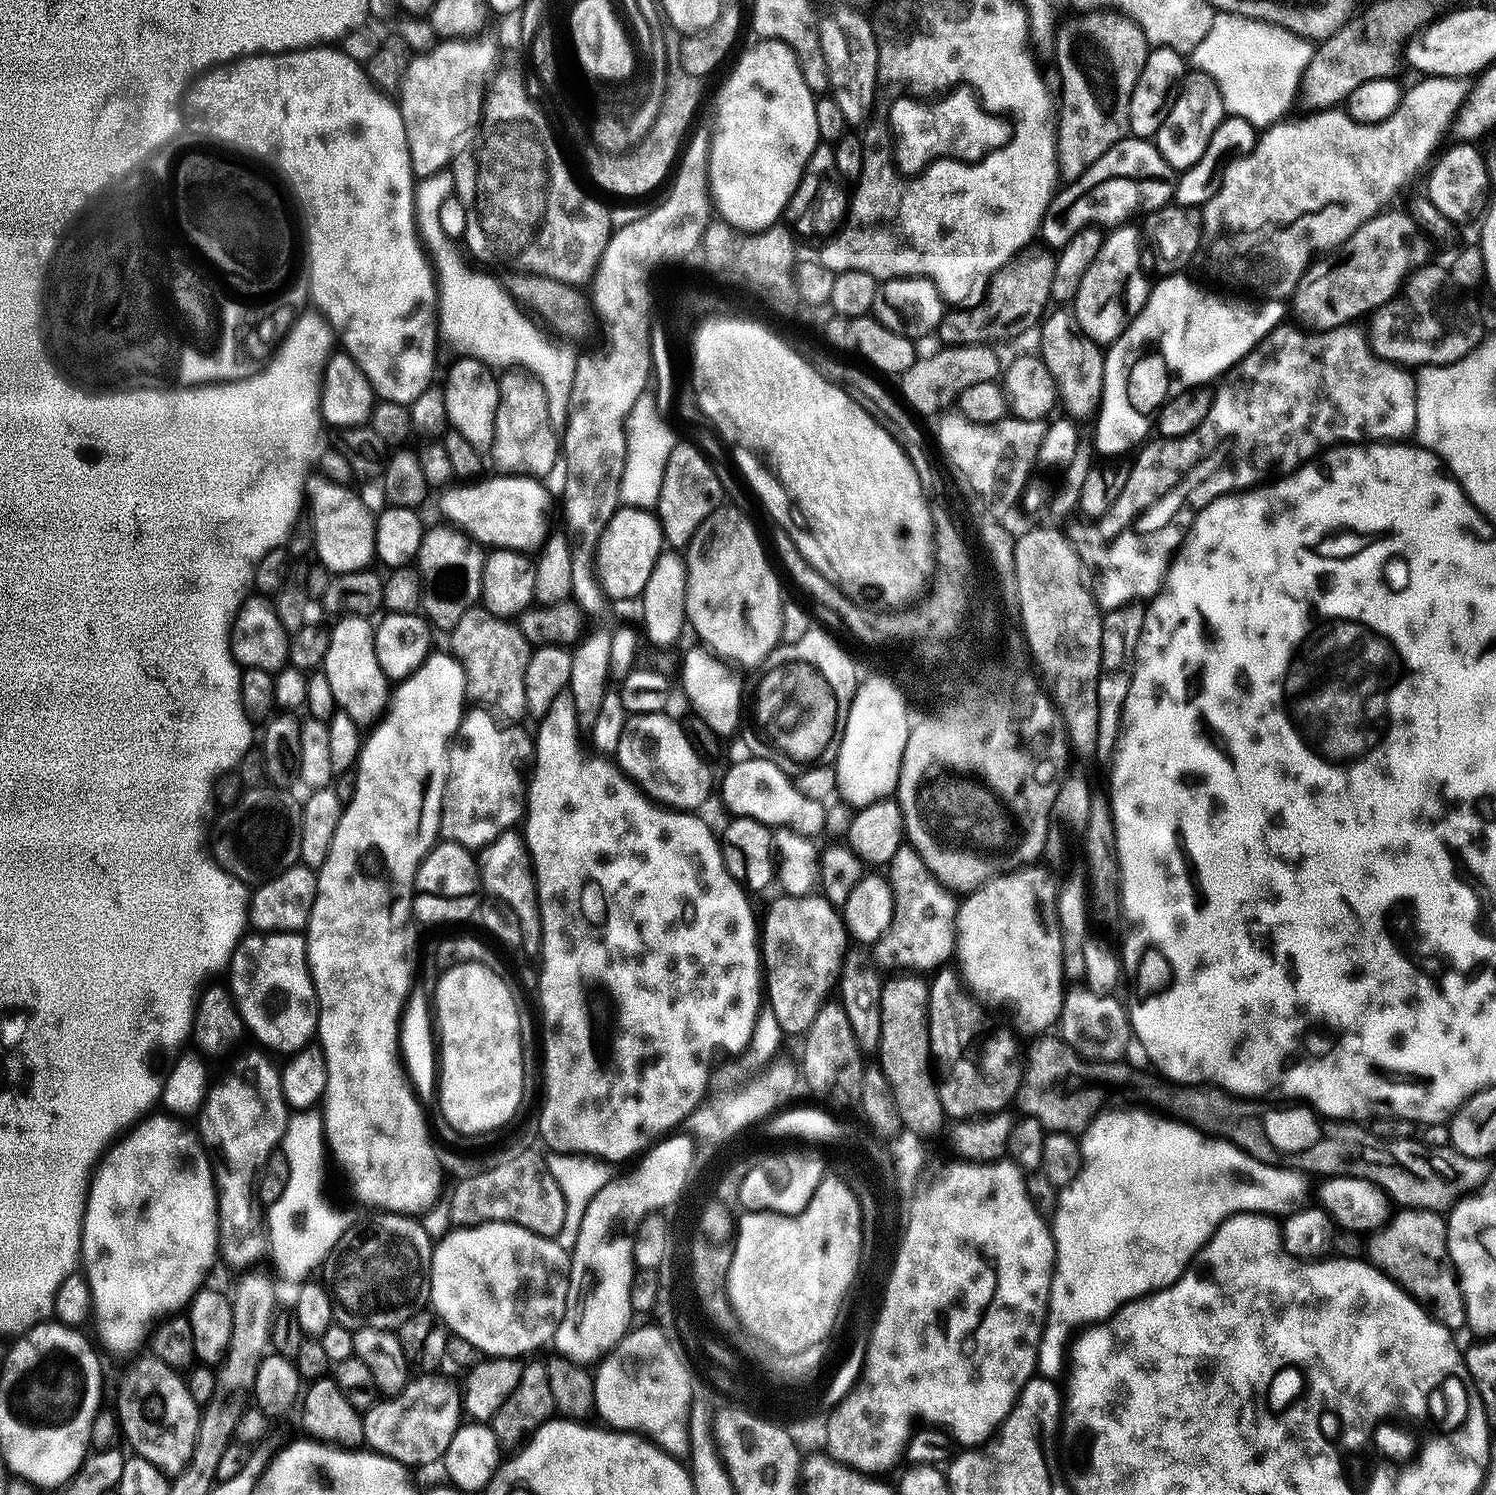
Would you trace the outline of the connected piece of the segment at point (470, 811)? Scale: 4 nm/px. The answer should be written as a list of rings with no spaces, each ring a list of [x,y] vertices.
[[[469,707],[448,750],[448,777],[440,798],[440,836],[469,850],[482,850],[503,832],[515,829],[526,811],[526,776],[520,771],[534,756],[534,744],[520,726],[500,728],[499,722],[489,709]]]

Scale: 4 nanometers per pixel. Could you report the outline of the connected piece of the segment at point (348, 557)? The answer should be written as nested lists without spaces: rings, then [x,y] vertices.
[[[316,474],[309,475],[306,485],[306,504],[312,507],[312,540],[316,543],[316,556],[329,568],[329,573],[362,572],[369,567],[368,563],[376,560],[376,516],[364,505],[364,500],[352,488],[344,484],[331,484]]]

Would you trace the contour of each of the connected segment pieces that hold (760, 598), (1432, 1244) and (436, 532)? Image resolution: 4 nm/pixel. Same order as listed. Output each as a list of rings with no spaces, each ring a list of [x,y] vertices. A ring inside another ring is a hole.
[[[715,508],[692,535],[692,541],[686,549],[686,563],[688,577],[684,615],[690,628],[700,635],[699,643],[733,665],[760,664],[781,643],[782,610],[786,600],[780,597],[780,580],[764,553],[764,544],[755,526],[736,508]]]
[[[1405,1208],[1397,1211],[1383,1228],[1369,1235],[1366,1259],[1412,1296],[1428,1312],[1431,1320],[1437,1320],[1450,1330],[1463,1329],[1468,1323],[1464,1295],[1460,1289],[1460,1277],[1452,1264],[1448,1249],[1448,1222],[1441,1213]]]
[[[447,522],[437,528],[429,527],[422,538],[414,564],[423,585],[420,598],[422,616],[433,629],[441,628],[444,634],[451,633],[454,626],[466,614],[466,610],[477,607],[482,586],[482,566],[485,549],[467,532]]]

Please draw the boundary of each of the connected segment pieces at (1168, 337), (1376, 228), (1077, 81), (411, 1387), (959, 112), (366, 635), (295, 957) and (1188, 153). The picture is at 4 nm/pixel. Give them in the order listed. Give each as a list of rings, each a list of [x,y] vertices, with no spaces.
[[[1153,283],[1149,287],[1148,300],[1142,306],[1142,310],[1126,326],[1124,333],[1114,343],[1107,345],[1104,353],[1104,385],[1100,410],[1094,422],[1097,450],[1104,458],[1118,458],[1128,454],[1124,452],[1131,453],[1137,446],[1143,445],[1149,439],[1148,431],[1153,431],[1157,413],[1165,403],[1174,396],[1211,385],[1212,379],[1215,381],[1227,373],[1224,355],[1223,299],[1220,296],[1216,297],[1212,292],[1203,292],[1199,283],[1193,288],[1160,288],[1157,283]]]
[[[1385,210],[1378,216],[1371,216],[1366,223],[1358,226],[1358,230],[1354,230],[1354,234],[1346,243],[1331,254],[1308,265],[1300,285],[1290,297],[1292,308],[1296,311],[1297,318],[1301,320],[1299,323],[1305,329],[1340,328],[1349,322],[1356,322],[1359,316],[1367,317],[1399,293],[1413,269],[1425,267],[1429,263],[1430,241],[1420,231],[1420,225],[1415,219],[1407,211],[1404,212]]]
[[[1084,10],[1073,16],[1073,20],[1059,25],[1054,38],[1060,80],[1064,83],[1060,96],[1058,92],[1058,119],[1054,124],[1056,171],[1064,182],[1086,174],[1106,150],[1129,135],[1130,97],[1150,51],[1146,34],[1121,13]]]
[[[420,1374],[409,1379],[397,1396],[377,1399],[370,1409],[363,1413],[364,1444],[371,1451],[381,1456],[397,1460],[405,1466],[423,1466],[428,1462],[443,1460],[446,1450],[450,1446],[450,1438],[459,1430],[462,1423],[462,1392],[452,1380],[447,1380],[441,1374]]]
[[[961,86],[947,94],[941,95],[932,104],[921,102],[916,98],[909,98],[907,95],[897,95],[893,102],[892,109],[888,112],[888,120],[896,131],[896,142],[894,141],[894,161],[897,169],[904,174],[916,174],[921,171],[920,164],[920,128],[928,131],[928,140],[936,148],[941,148],[945,157],[954,160],[966,160],[975,162],[996,151],[1012,139],[1014,131],[1011,123],[1003,120],[1003,115],[995,116],[987,112],[980,105],[980,100],[975,91]]]
[[[341,616],[335,623],[330,628],[330,646],[322,671],[330,682],[337,709],[345,712],[356,724],[375,725],[388,707],[390,679],[378,664],[373,621],[366,616]]]
[[[262,932],[259,934],[245,935],[244,939],[240,941],[240,945],[234,950],[232,961],[228,963],[226,969],[226,987],[232,994],[232,1001],[236,1004],[236,1009],[240,1011],[240,1016],[244,1019],[244,1027],[252,1036],[263,1046],[269,1053],[284,1052],[283,1054],[291,1054],[298,1051],[299,1048],[305,1048],[308,1044],[313,1043],[314,1037],[317,1035],[316,1023],[320,1017],[320,1007],[316,1001],[316,987],[312,981],[312,972],[308,968],[308,946],[305,937],[299,932]]]
[[[1199,70],[1189,71],[1176,94],[1176,101],[1170,106],[1170,114],[1166,114],[1166,122],[1162,122],[1158,134],[1154,137],[1156,149],[1160,151],[1162,158],[1166,158],[1171,168],[1188,169],[1202,158],[1214,132],[1225,117],[1222,94],[1214,78]]]

